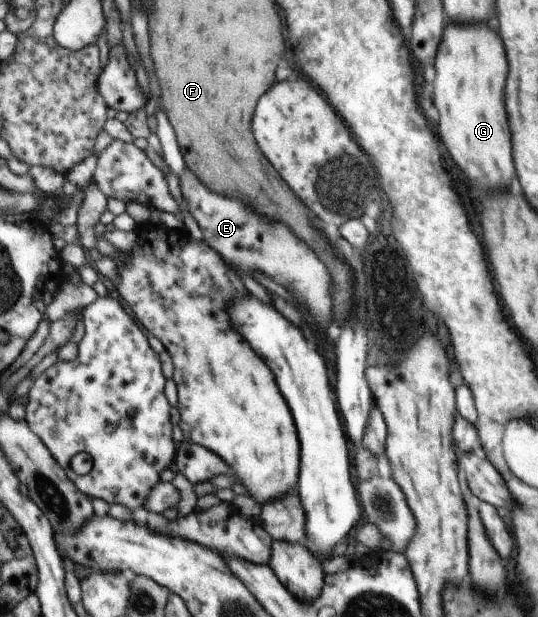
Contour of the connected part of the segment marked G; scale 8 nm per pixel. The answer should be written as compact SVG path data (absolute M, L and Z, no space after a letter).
M448 23L442 31L442 39L434 57L434 79L432 79L432 103L438 111L438 135L444 141L446 151L454 163L478 185L492 189L508 189L520 193L512 151L510 151L510 133L504 113L504 79L506 79L506 59L500 37L488 29L486 23Z

